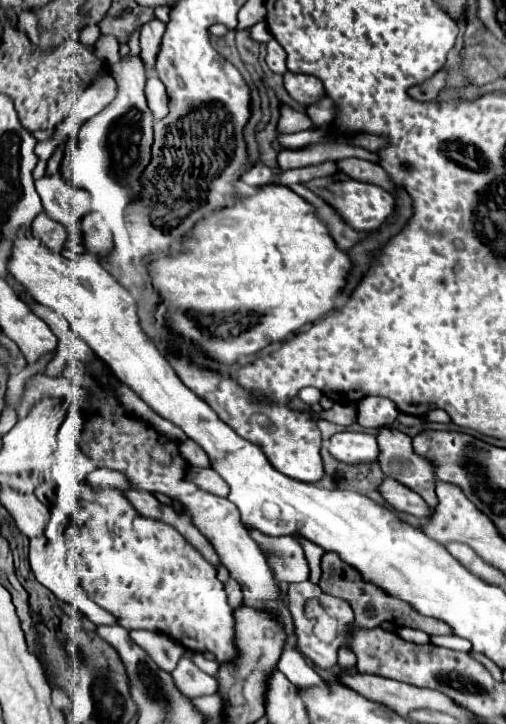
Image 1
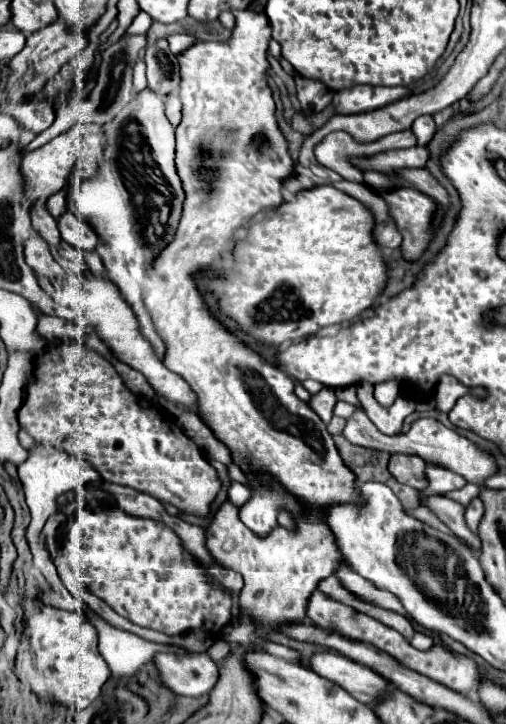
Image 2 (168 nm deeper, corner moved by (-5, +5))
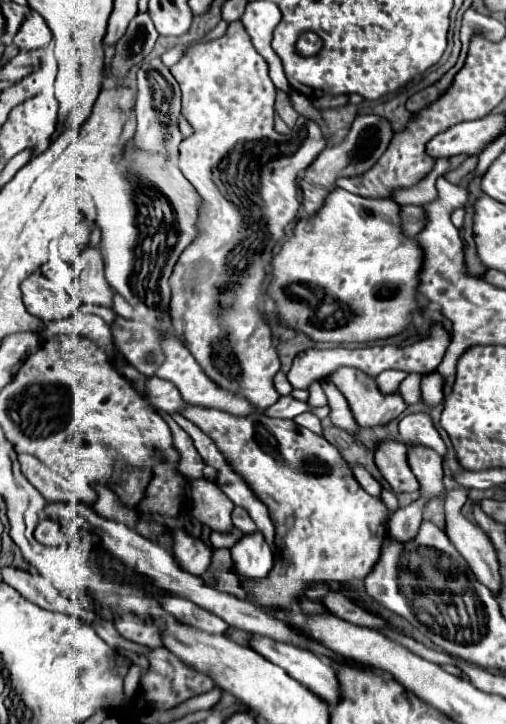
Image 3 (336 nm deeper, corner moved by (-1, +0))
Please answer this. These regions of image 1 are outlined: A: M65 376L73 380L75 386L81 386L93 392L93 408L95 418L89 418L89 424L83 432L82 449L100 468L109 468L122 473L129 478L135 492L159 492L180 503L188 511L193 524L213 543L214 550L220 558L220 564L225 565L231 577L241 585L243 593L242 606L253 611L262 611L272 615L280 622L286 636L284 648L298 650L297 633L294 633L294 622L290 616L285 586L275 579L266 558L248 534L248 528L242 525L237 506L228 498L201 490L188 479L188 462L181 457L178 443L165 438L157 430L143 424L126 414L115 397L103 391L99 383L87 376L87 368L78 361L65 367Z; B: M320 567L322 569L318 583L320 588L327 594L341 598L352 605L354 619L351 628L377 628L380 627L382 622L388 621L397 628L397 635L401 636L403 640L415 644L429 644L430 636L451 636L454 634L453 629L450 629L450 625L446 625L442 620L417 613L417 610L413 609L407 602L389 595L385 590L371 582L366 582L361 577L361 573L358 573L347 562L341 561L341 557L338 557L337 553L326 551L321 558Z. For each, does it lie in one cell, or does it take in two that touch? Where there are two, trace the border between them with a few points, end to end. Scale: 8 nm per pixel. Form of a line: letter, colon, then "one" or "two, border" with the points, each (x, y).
A: one
B: two, border (397, 628), (399, 626), (413, 627), (424, 631), (429, 636)

